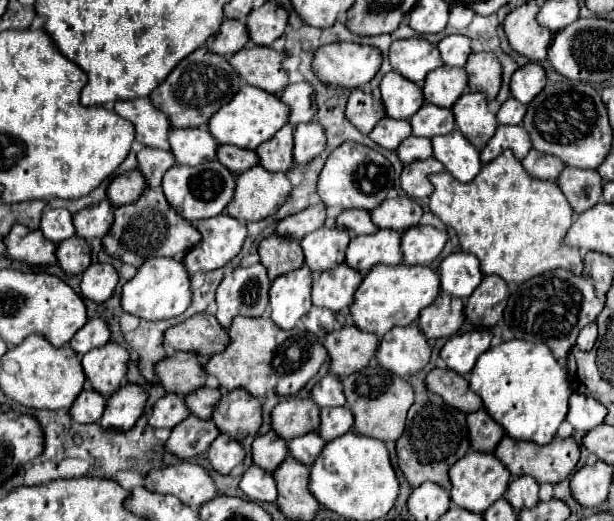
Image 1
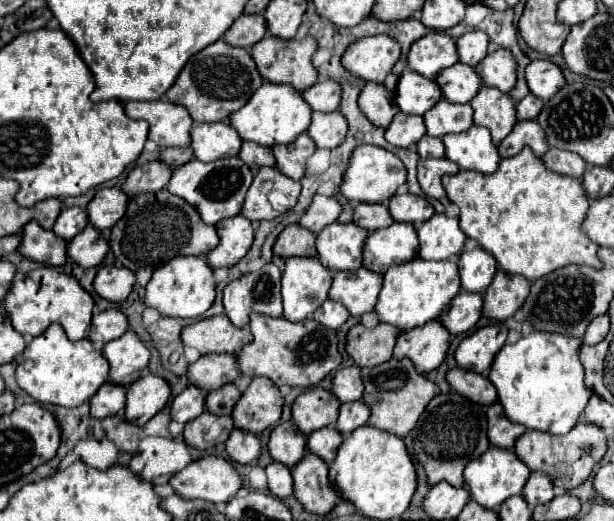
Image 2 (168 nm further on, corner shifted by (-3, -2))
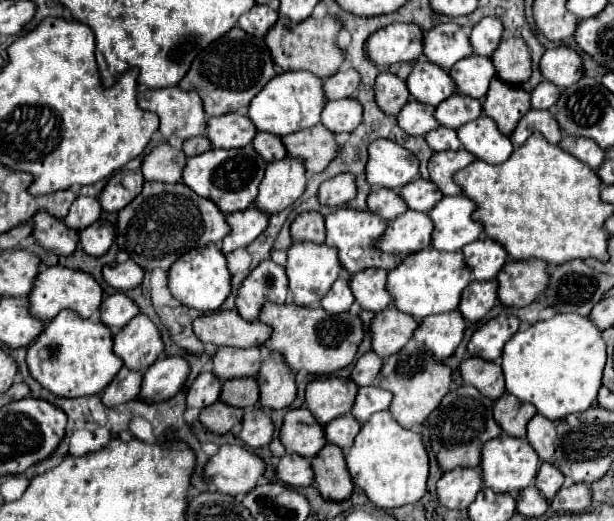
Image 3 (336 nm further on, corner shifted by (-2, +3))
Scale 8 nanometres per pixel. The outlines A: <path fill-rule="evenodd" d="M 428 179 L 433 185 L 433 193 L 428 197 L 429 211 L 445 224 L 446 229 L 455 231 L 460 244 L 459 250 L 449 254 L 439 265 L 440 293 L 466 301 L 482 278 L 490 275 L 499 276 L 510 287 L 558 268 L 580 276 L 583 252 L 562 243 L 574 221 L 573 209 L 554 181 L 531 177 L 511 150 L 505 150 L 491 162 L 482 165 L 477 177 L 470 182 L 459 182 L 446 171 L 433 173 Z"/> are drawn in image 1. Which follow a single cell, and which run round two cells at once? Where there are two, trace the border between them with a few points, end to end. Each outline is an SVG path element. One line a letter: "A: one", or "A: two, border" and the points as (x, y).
A: two, border (459, 250), (471, 253), (478, 260), (483, 277)

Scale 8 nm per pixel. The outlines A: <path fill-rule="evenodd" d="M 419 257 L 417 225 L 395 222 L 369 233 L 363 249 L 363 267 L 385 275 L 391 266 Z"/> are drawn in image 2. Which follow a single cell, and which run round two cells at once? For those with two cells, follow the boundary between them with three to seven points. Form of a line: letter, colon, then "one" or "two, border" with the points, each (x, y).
A: one

